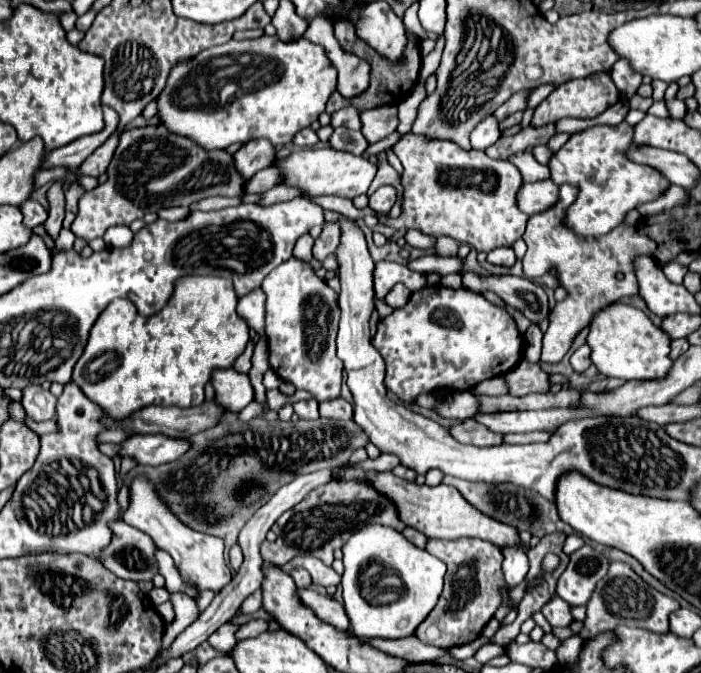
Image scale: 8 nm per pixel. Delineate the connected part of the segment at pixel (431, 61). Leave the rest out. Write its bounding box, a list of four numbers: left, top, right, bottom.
[420,35,445,79]

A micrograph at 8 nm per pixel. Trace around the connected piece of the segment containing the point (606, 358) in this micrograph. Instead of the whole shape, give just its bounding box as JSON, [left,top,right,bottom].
[588,303,672,381]

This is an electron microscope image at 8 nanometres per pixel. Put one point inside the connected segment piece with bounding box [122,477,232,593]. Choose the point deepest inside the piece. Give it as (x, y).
(200, 558)

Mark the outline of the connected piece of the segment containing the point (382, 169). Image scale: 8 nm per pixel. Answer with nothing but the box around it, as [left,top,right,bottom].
[367,153,402,197]

